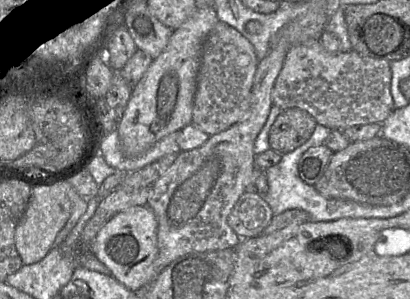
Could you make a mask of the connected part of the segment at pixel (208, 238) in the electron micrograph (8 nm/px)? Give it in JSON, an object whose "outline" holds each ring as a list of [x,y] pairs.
{"outline":[[[274,45],[268,55],[259,61],[252,85],[251,108],[248,116],[228,129],[212,135],[200,147],[181,151],[170,168],[149,188],[147,205],[155,213],[158,255],[153,263],[155,278],[177,258],[193,252],[209,252],[235,248],[240,237],[227,223],[228,215],[240,196],[248,191],[249,178],[255,167],[254,145],[272,108],[272,91],[283,68],[289,47]]]}

